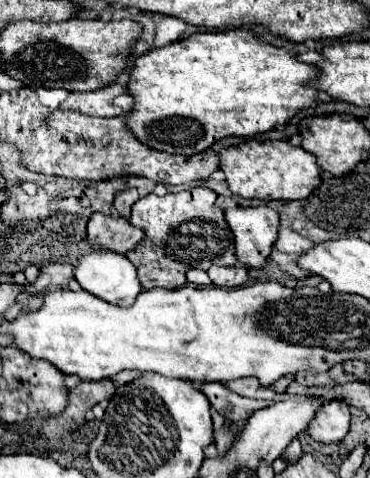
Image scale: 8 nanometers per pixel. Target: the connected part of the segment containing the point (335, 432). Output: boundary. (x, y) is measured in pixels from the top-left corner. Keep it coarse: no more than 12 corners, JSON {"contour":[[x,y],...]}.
{"contour":[[344,401],[318,407],[306,429],[314,441],[338,443],[350,427]]}

